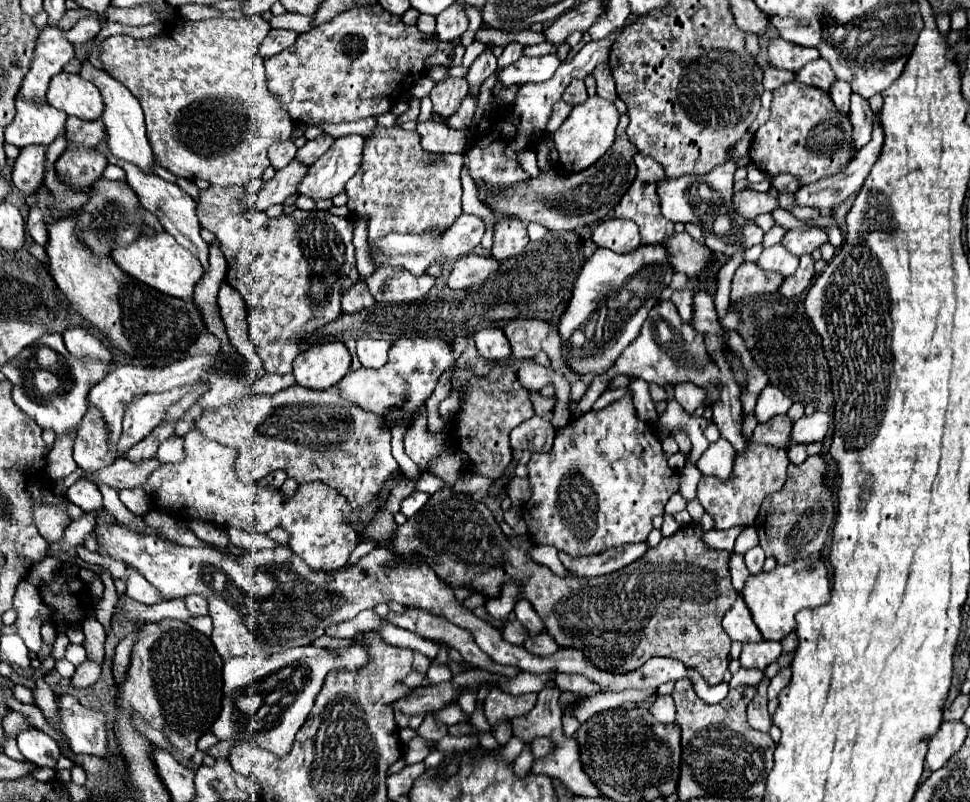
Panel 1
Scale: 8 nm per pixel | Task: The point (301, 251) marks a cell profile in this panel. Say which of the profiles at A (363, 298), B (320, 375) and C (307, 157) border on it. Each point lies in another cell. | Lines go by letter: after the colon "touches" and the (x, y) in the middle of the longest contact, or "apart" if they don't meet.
A: touches (344, 292)
B: touches (294, 360)
C: apart

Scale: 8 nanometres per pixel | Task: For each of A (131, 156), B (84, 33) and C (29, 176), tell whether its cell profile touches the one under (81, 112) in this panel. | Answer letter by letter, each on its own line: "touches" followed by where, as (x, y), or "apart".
A: touches (98, 89)
B: apart
C: apart

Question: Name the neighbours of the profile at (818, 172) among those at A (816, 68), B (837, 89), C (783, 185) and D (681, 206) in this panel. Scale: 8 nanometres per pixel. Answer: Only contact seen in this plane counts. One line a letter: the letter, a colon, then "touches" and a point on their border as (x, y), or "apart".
A: touches (811, 85)
B: touches (834, 104)
C: touches (789, 176)
D: touches (750, 143)

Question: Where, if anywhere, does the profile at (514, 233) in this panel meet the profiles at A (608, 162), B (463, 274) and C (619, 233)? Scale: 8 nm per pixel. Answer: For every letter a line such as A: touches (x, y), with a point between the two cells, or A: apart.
A: touches (516, 218)
B: touches (495, 257)
C: apart

